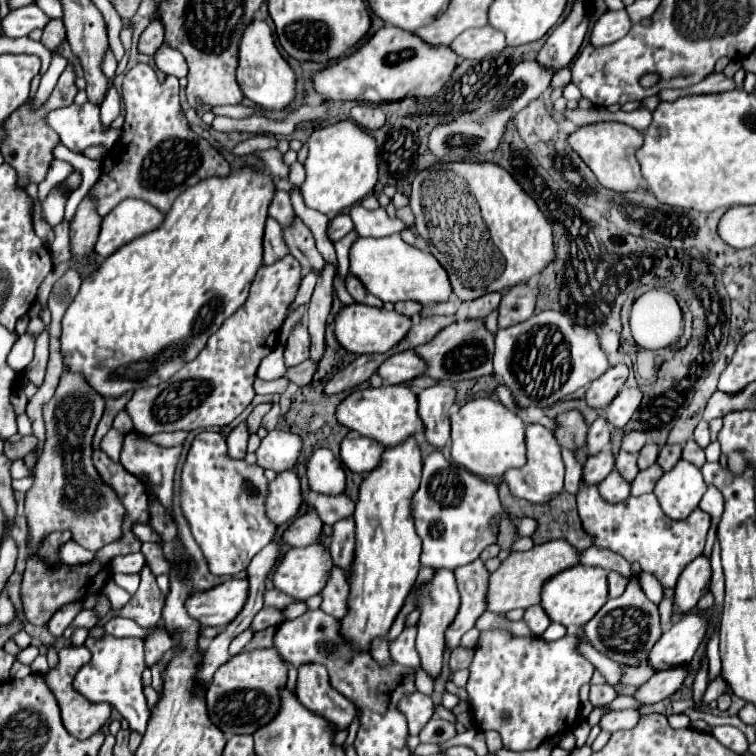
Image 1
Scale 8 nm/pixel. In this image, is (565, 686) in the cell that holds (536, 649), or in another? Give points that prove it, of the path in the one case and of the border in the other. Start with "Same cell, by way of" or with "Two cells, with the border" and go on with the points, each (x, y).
Same cell, by way of (533, 668), (557, 690)

